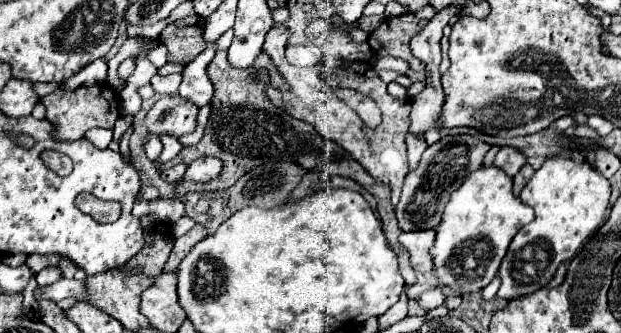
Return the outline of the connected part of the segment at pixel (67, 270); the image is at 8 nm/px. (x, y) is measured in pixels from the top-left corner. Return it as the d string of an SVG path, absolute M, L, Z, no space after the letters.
M61 258L59 262L59 268L61 268L61 274L63 278L75 278L75 280L85 280L85 272L81 268L77 268L73 262L69 262L67 258Z

